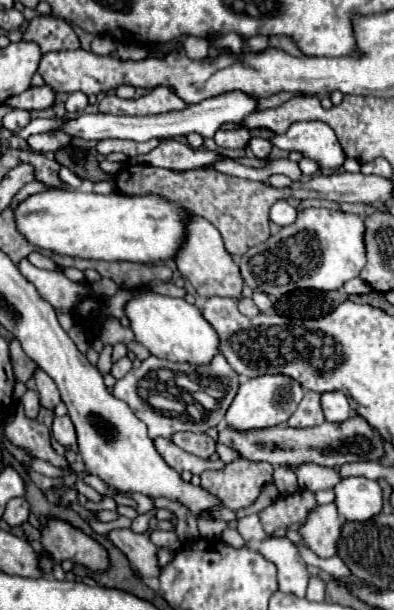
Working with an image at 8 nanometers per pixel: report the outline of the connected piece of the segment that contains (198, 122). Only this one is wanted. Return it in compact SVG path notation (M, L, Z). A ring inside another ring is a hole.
M228 92L228 94L216 96L216 98L202 100L200 104L190 104L180 112L166 112L166 114L156 114L156 116L114 116L114 114L102 114L102 112L94 112L94 114L84 112L80 116L66 118L64 124L60 126L60 130L70 134L70 136L78 136L78 138L86 138L86 140L122 138L122 140L144 142L150 138L168 140L168 138L176 138L176 136L186 136L190 132L212 138L214 132L222 124L228 124L228 122L240 124L252 110L256 110L256 104L258 102L244 92Z

